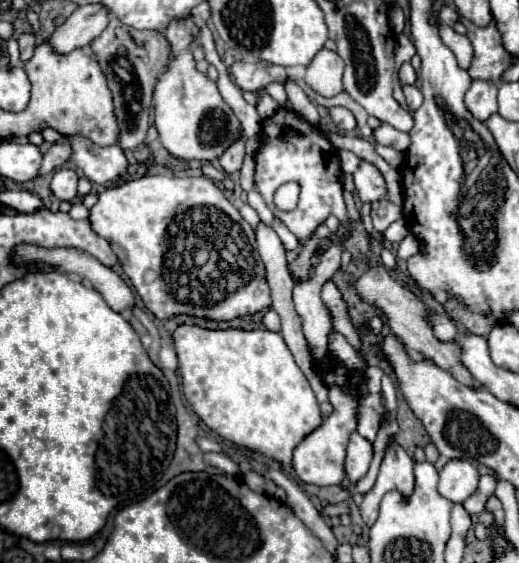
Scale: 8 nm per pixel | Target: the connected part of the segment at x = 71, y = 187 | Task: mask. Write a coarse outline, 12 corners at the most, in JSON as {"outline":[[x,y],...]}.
{"outline":[[59,169],[51,191],[59,201],[77,199],[77,171]]}

